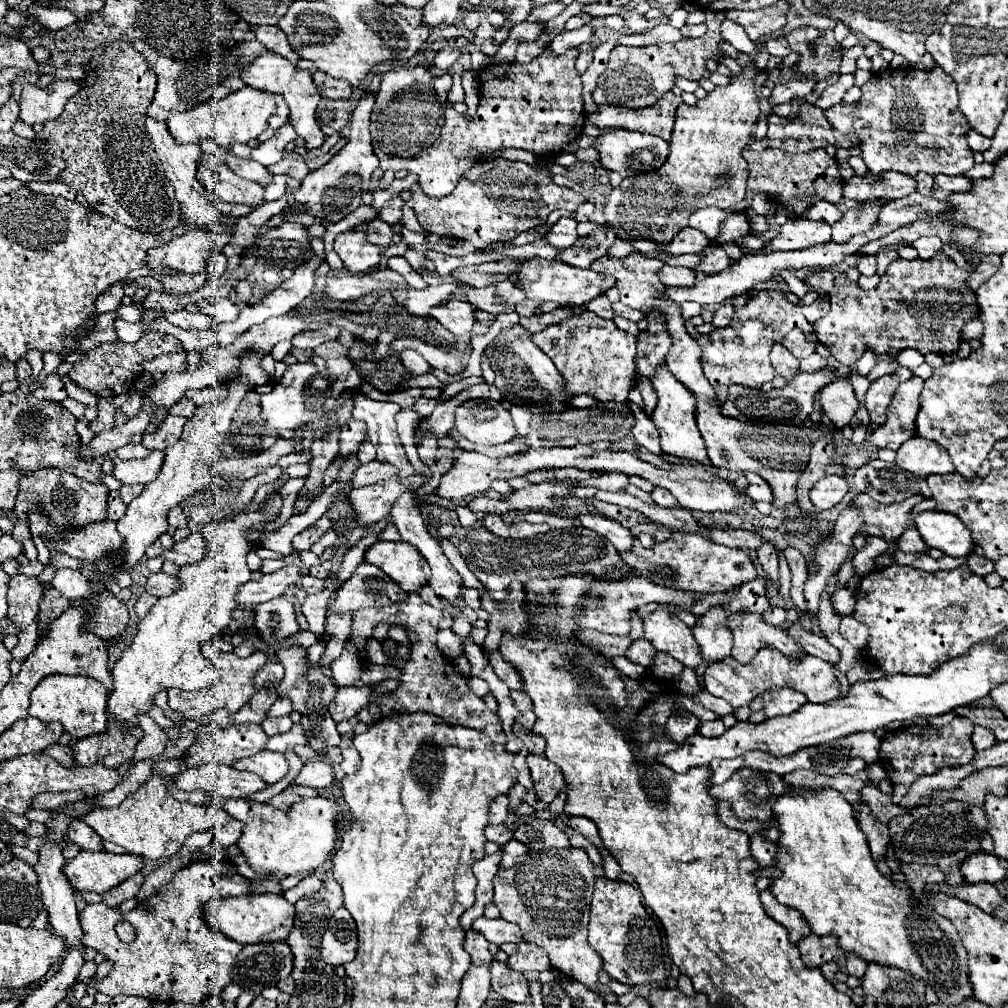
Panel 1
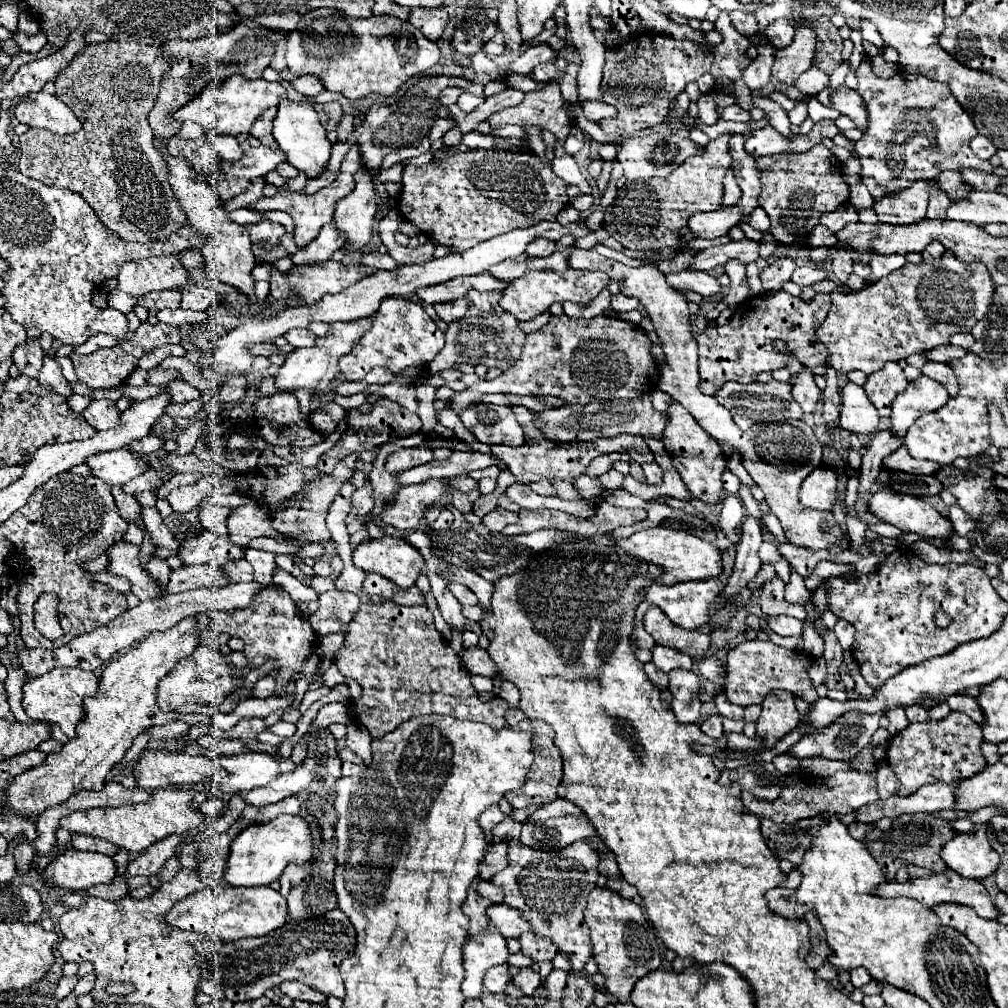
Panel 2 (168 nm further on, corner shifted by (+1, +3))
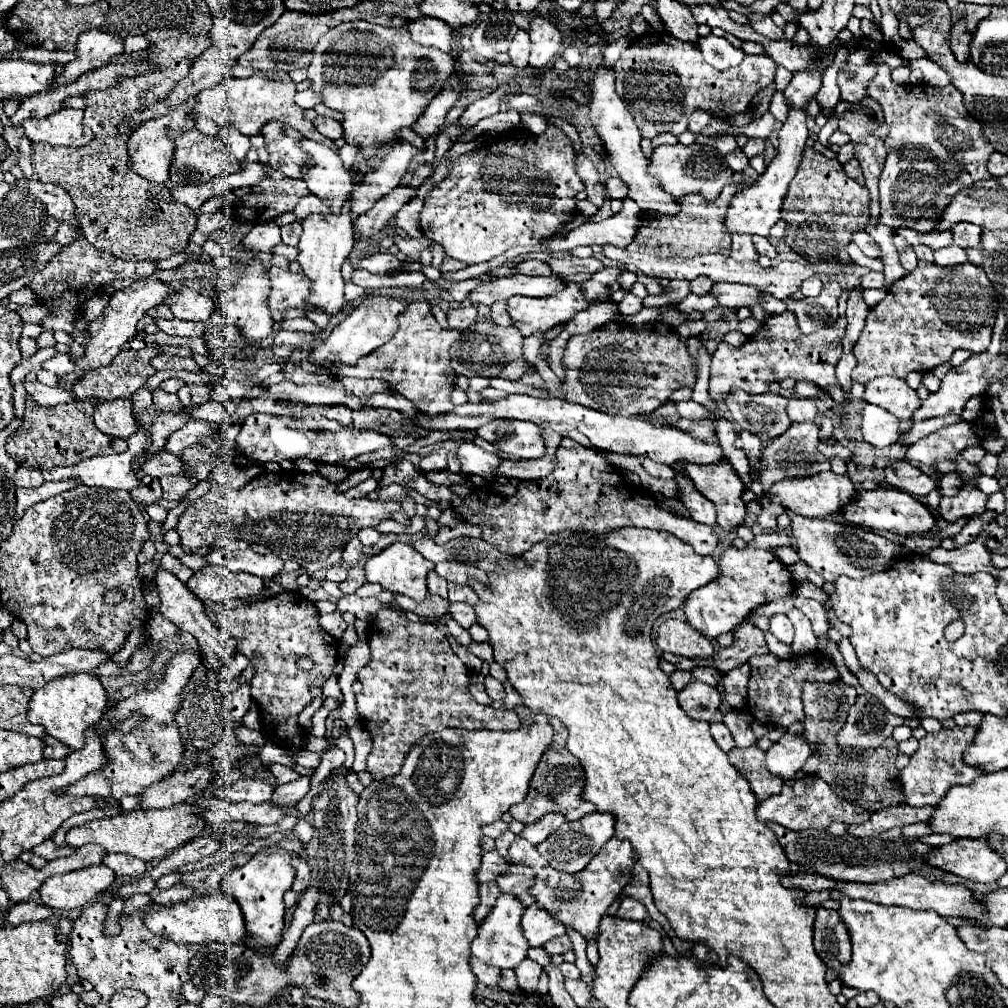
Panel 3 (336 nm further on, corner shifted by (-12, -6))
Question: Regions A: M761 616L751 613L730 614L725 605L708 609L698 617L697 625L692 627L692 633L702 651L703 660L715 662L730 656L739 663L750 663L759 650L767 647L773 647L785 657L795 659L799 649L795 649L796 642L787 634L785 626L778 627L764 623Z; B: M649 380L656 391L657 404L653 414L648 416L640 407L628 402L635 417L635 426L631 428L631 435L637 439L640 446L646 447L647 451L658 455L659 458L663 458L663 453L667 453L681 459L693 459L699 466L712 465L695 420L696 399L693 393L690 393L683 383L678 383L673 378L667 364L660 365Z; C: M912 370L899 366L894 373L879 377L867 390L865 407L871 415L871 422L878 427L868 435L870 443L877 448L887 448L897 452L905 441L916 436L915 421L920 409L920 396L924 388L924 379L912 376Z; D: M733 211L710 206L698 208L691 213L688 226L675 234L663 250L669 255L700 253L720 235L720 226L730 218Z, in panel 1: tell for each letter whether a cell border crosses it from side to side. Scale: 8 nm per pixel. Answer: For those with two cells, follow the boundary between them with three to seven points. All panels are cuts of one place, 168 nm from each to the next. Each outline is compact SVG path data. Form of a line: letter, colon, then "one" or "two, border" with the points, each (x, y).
A: two, border (730, 614), (727, 617), (727, 625), (733, 638), (730, 656)
B: two, border (650, 416), (649, 418), (659, 435), (659, 444), (663, 452)
C: two, border (910, 374), (894, 390), (889, 405), (885, 410), (885, 421), (878, 426)
D: two, border (688, 226), (698, 228), (711, 240)

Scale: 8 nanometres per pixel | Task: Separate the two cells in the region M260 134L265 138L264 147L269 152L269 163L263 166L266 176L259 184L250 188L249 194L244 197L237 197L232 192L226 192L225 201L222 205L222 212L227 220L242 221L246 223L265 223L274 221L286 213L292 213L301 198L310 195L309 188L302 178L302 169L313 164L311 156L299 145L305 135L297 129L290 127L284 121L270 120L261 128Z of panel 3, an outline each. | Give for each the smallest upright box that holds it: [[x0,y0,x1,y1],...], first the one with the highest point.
[[261,120,313,178],[222,165,310,224]]

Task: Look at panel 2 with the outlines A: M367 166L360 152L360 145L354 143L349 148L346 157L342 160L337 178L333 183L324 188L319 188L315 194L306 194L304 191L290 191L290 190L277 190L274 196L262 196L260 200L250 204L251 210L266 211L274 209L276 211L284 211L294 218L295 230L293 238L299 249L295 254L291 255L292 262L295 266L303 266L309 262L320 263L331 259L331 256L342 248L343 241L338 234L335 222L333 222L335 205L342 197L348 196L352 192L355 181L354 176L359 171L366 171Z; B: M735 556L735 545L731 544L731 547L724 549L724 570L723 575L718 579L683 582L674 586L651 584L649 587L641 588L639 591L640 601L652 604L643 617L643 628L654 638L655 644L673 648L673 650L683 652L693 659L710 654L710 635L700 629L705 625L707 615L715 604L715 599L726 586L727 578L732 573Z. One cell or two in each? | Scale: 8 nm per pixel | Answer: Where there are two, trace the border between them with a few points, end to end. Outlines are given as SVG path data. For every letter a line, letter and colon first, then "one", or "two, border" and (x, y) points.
A: two, border (332, 222), (330, 221), (326, 224), (317, 233), (316, 237), (299, 249)
B: two, border (652, 605), (659, 607), (676, 624), (685, 629), (697, 628), (699, 630)

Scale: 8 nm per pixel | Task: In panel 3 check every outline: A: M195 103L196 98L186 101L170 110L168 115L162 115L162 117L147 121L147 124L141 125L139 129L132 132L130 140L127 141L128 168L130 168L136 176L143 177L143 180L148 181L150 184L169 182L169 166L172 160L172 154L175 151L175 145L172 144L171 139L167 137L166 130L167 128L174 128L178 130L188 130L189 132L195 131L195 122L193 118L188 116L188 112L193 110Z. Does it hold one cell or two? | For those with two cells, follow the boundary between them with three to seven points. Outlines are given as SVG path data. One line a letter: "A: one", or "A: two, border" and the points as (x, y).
A: one

